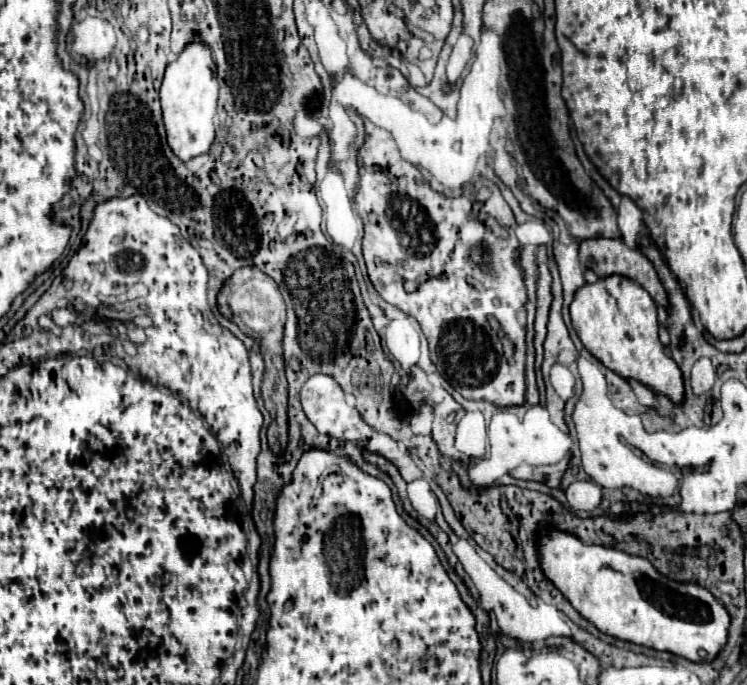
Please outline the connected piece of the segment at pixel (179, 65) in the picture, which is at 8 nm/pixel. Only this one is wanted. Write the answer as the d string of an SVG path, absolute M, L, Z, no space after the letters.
M189 42L183 52L167 64L163 84L159 88L163 122L167 130L167 142L177 158L187 162L193 156L205 154L215 138L215 108L219 98L219 82L211 50L201 42Z

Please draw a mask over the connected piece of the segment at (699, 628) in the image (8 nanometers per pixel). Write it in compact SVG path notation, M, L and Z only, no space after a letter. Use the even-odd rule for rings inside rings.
M543 530L539 556L543 574L551 578L557 590L563 590L571 606L603 634L671 652L691 662L703 662L699 648L707 650L707 662L713 662L727 644L731 616L725 606L699 584L675 582L659 574L647 558L623 554L615 548L589 546L561 530Z

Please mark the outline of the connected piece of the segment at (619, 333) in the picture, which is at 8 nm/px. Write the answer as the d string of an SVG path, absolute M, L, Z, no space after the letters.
M619 274L597 278L593 284L583 284L575 292L569 310L579 340L599 362L619 376L629 376L641 384L653 386L673 402L683 400L681 370L663 352L659 342L657 306L637 282Z

